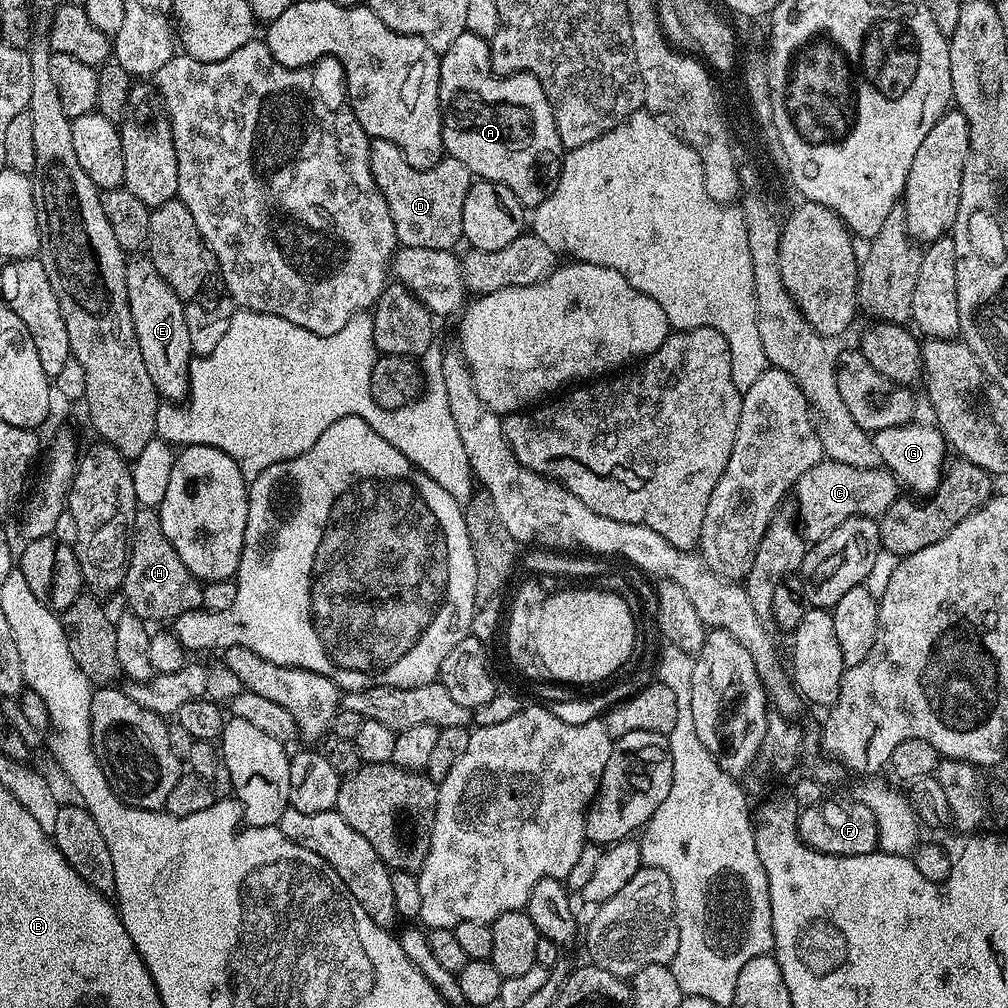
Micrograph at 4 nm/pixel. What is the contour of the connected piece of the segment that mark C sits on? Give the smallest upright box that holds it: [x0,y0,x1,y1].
[798,458,902,542]

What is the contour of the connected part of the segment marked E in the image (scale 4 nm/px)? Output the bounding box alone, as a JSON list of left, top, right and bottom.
[126,258,194,402]

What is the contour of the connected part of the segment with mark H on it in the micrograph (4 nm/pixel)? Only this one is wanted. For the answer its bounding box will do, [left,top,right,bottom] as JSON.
[122,507,204,622]

